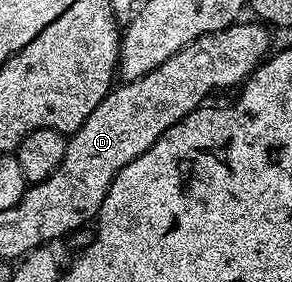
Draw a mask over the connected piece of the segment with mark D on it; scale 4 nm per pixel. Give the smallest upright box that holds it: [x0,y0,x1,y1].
[18,20,273,240]

